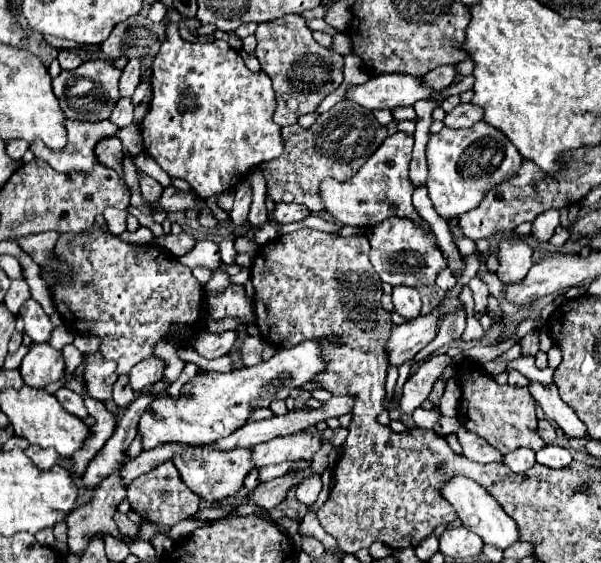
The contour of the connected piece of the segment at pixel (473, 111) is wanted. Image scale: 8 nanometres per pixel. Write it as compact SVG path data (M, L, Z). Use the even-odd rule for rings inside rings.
M460 103L452 113L444 117L444 125L450 129L466 129L472 127L472 123L478 123L482 119L484 111L472 103Z

